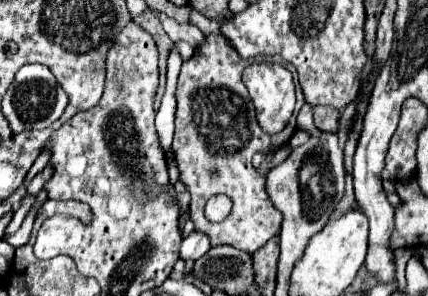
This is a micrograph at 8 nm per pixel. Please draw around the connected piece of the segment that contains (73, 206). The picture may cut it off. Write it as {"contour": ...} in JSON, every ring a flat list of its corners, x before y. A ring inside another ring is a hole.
{"contour":[[62,201,62,203,56,203,56,211,52,213,66,213,66,215,74,215,78,219,86,219,83,223,90,223,90,207,86,207,86,203,80,203,80,201]]}

